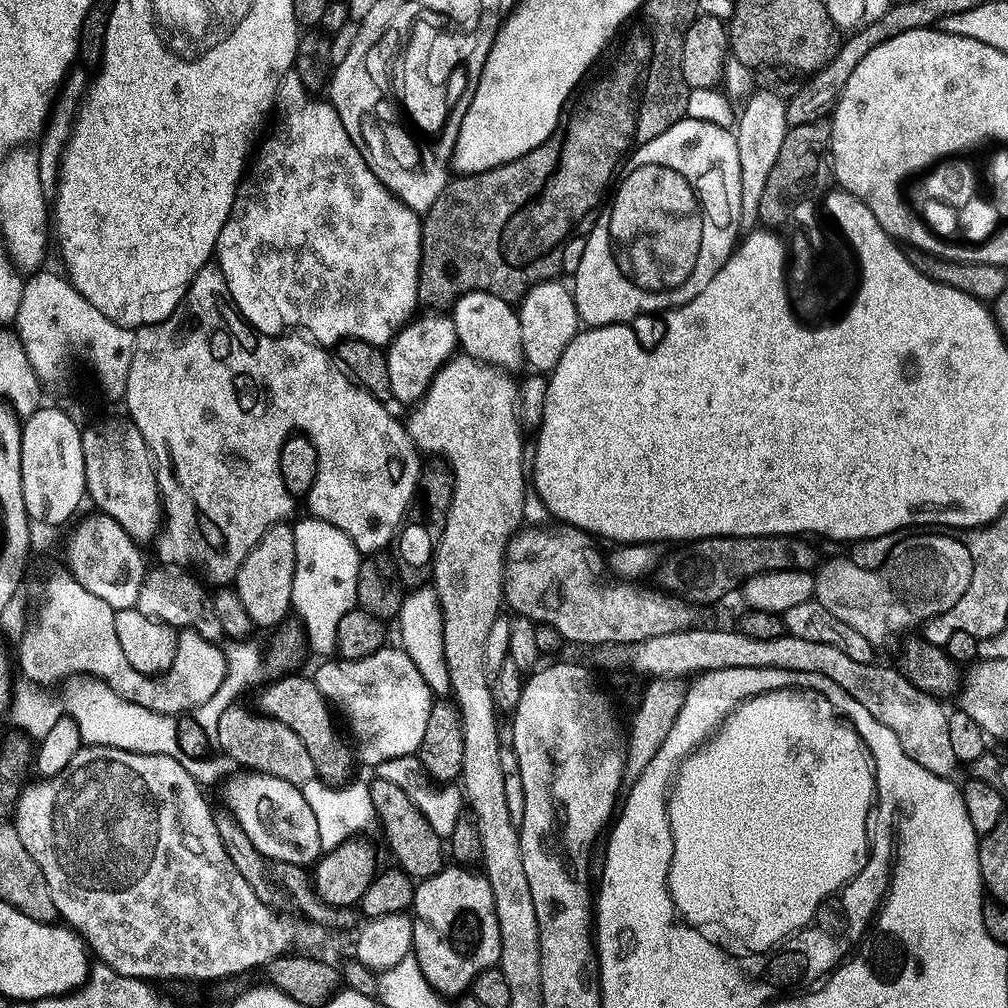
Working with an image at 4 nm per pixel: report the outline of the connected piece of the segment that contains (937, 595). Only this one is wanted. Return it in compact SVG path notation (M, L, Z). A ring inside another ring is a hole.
M939 535L920 536L916 540L916 556L889 559L882 570L866 568L852 558L825 559L814 572L814 599L826 606L834 618L846 622L846 626L854 626L854 630L858 630L858 634L862 634L873 649L880 650L894 643L896 636L903 637L929 620L949 612L962 594L966 594L972 573L970 558L966 558L965 551L952 546L948 548L948 560L940 560L944 549Z

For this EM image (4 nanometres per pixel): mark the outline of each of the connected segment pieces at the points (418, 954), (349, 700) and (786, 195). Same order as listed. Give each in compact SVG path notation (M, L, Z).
M445 867L415 885L412 925L412 952L418 966L426 982L445 998L465 995L482 970L500 962L498 918L490 882L479 871L467 872L467 867L453 867Z
M385 646L379 652L361 660L328 658L321 664L324 665L314 673L316 685L329 705L337 709L340 707L344 711L344 716L348 719L348 728L352 731L351 739L354 741L354 752L359 763L361 760L364 764L377 766L388 759L419 753L422 734L426 734L430 693L422 674L418 672L418 667L403 650L396 646L395 648Z
M827 119L789 127L758 202L759 223L765 229L800 228L815 218L816 208L818 212L818 205L834 180L828 157L831 143L832 125Z

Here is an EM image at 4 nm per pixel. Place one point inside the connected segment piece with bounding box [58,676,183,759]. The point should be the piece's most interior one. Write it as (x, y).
(103, 717)

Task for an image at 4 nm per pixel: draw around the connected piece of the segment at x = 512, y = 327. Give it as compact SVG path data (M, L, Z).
M467 292L456 299L450 309L456 339L463 353L497 368L513 370L525 363L522 330L517 309L493 292Z

